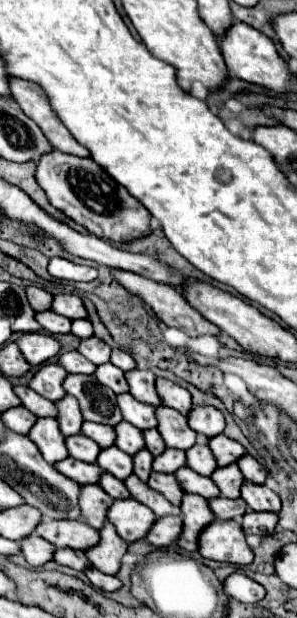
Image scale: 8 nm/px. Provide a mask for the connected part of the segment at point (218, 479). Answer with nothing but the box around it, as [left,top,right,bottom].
[211,465,245,499]

